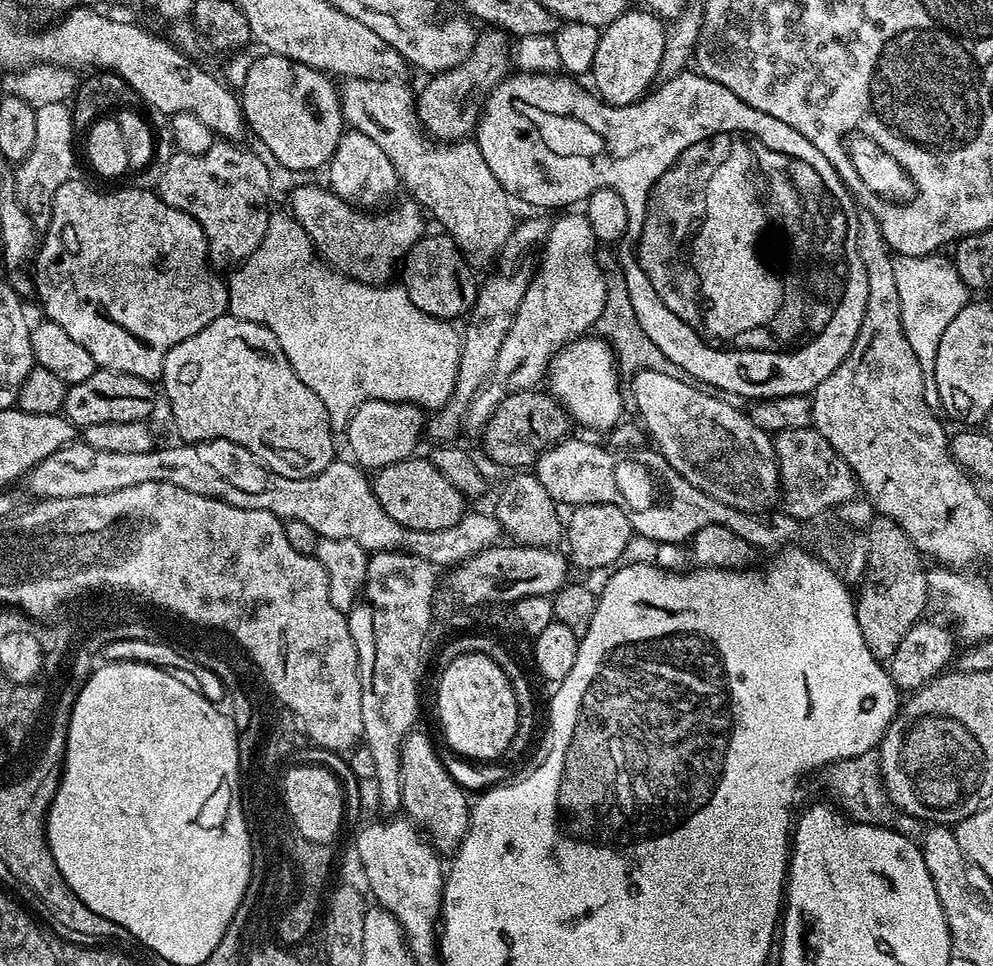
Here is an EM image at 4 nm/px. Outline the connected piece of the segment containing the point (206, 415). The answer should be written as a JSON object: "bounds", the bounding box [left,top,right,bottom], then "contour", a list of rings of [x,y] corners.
{"bounds":[162,314,337,478],"contour":[[[229,314],[219,316],[206,330],[198,330],[194,338],[186,338],[186,342],[178,342],[174,350],[170,350],[164,359],[164,375],[162,377],[162,395],[169,399],[170,409],[174,414],[174,422],[178,422],[178,432],[184,442],[189,444],[199,444],[201,440],[229,440],[238,442],[238,446],[246,446],[250,454],[254,454],[262,461],[267,468],[274,474],[282,474],[282,478],[310,478],[326,466],[330,466],[333,460],[337,459],[336,440],[331,426],[330,418],[327,416],[326,407],[318,398],[318,394],[310,389],[298,374],[291,368],[287,361],[286,354],[283,353],[282,346],[279,345],[278,338],[264,325],[255,324],[252,321],[244,321],[242,318],[234,317]]]}

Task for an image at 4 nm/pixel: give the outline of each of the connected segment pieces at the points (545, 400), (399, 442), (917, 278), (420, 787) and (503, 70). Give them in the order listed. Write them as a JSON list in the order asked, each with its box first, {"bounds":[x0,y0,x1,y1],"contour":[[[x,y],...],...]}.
[{"bounds":[482,391,569,470],"contour":[[[547,391],[515,392],[496,407],[482,429],[484,452],[494,463],[507,470],[531,469],[546,449],[559,443],[569,433],[568,424],[568,414]]]},{"bounds":[344,400,426,470],"contour":[[[370,400],[362,403],[344,431],[352,453],[351,457],[366,470],[379,470],[394,462],[409,459],[424,432],[426,416],[421,407],[390,401]]]},{"bounds":[894,254,970,417],"contour":[[[944,254],[931,256],[896,256],[894,259],[894,279],[898,286],[898,302],[902,306],[902,330],[906,334],[906,342],[910,342],[915,357],[918,358],[918,366],[922,366],[922,390],[926,398],[926,406],[930,406],[930,414],[938,417],[945,415],[942,398],[939,397],[938,384],[935,382],[935,359],[938,355],[939,339],[954,316],[962,310],[970,300],[970,289],[964,279],[958,274],[955,263],[948,260]]]},{"bounds":[400,731,470,854],"contour":[[[420,731],[409,732],[400,747],[400,777],[404,786],[402,808],[423,829],[437,852],[452,854],[460,847],[468,832],[470,796],[458,786],[458,782],[454,782],[454,778],[450,778],[446,766],[440,760],[438,748],[432,745],[426,733]]]},{"bounds":[416,26,510,142],"contour":[[[495,26],[483,29],[476,44],[463,62],[456,68],[429,75],[424,89],[416,96],[416,113],[429,137],[440,142],[455,142],[471,137],[476,131],[476,121],[482,111],[476,99],[492,91],[510,72],[510,37]]]}]

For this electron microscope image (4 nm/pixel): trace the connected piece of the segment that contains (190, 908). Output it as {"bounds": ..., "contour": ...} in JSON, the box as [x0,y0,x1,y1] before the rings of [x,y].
{"bounds":[48,660,252,946],"contour":[[[130,660],[101,664],[92,669],[92,675],[82,686],[70,714],[69,736],[62,740],[62,755],[67,759],[69,774],[65,776],[66,790],[57,798],[56,808],[48,811],[48,848],[70,890],[86,906],[96,908],[96,912],[128,924],[140,940],[148,940],[152,946],[217,942],[220,932],[224,932],[224,924],[230,924],[234,918],[252,876],[248,836],[244,836],[244,820],[240,820],[240,808],[236,808],[236,744],[232,744],[232,728],[228,728],[228,720],[220,720],[208,708],[209,703],[199,690],[191,683],[183,684],[181,677],[171,671]]]}

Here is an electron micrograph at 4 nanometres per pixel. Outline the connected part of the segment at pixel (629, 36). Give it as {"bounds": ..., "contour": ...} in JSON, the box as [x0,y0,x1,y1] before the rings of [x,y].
{"bounds":[590,10,666,106],"contour":[[[625,10],[614,22],[602,29],[598,38],[598,50],[594,54],[594,66],[590,73],[590,80],[596,83],[595,95],[605,104],[626,106],[641,99],[657,83],[662,66],[662,52],[666,50],[666,24],[655,12],[647,10]]]}

